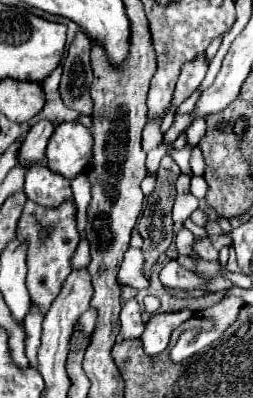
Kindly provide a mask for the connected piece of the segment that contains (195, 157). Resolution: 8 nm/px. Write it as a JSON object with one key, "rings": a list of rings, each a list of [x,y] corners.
{"rings":[[[194,147],[192,153],[190,153],[190,167],[192,167],[194,175],[202,175],[204,169],[206,169],[206,163],[202,159],[202,151],[198,147]]]}

